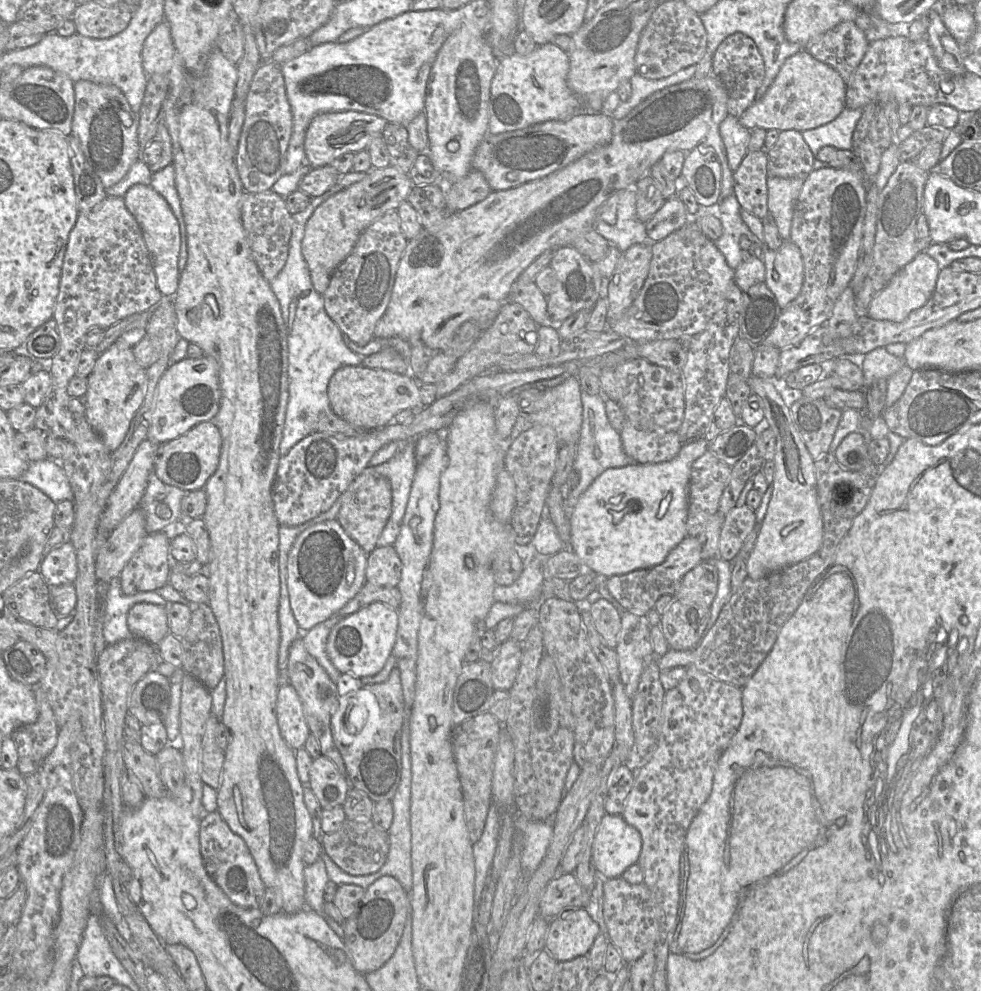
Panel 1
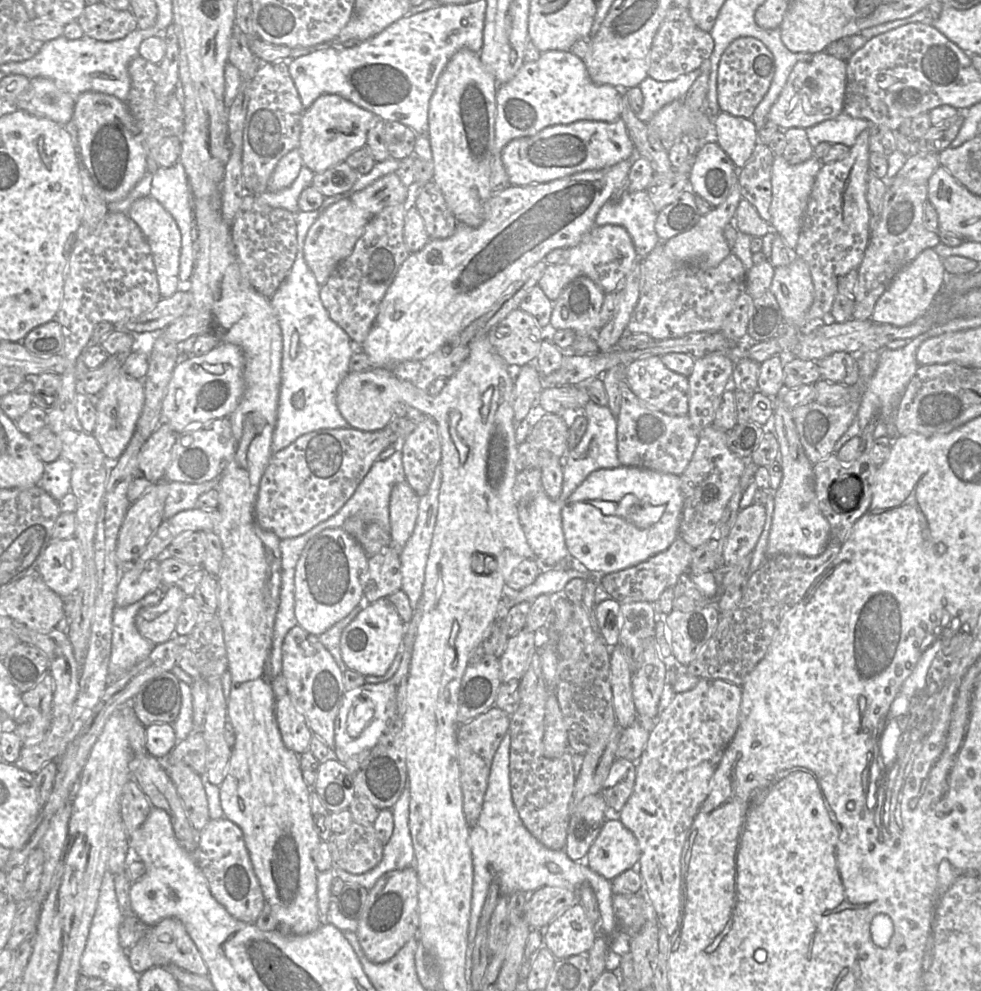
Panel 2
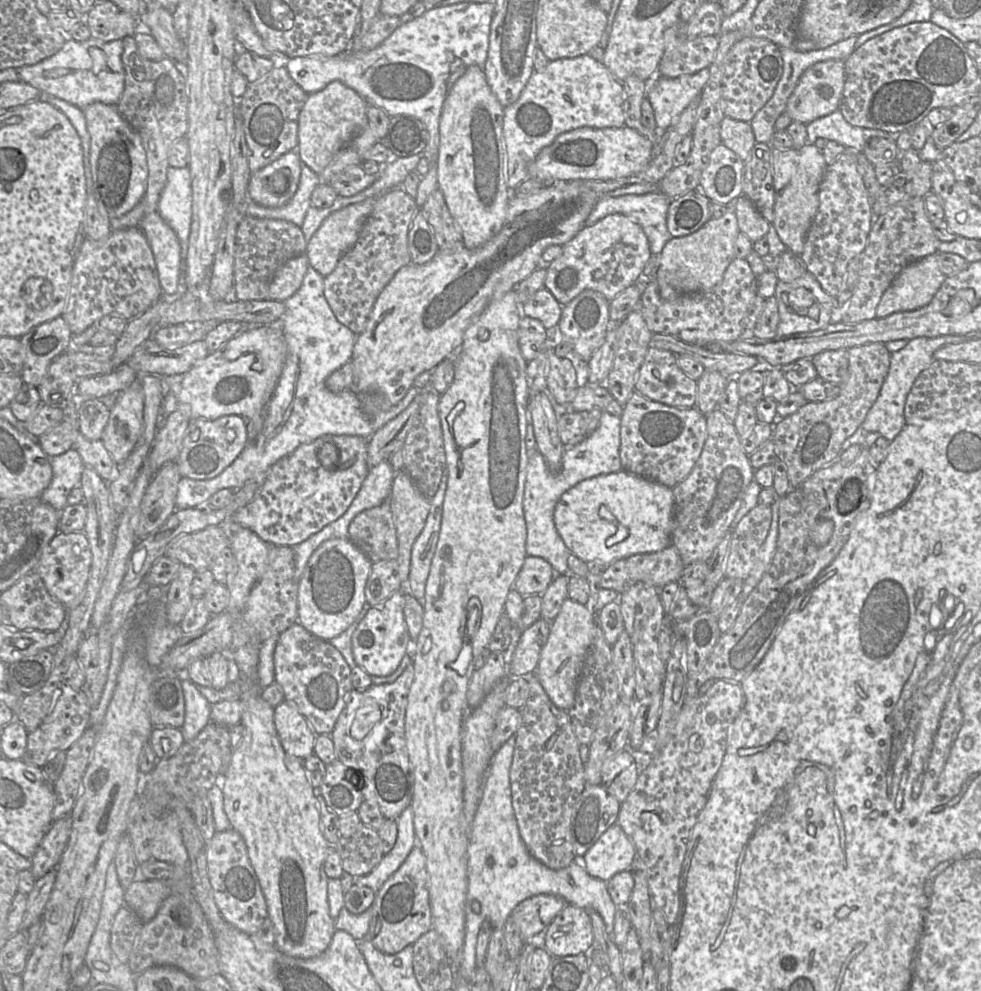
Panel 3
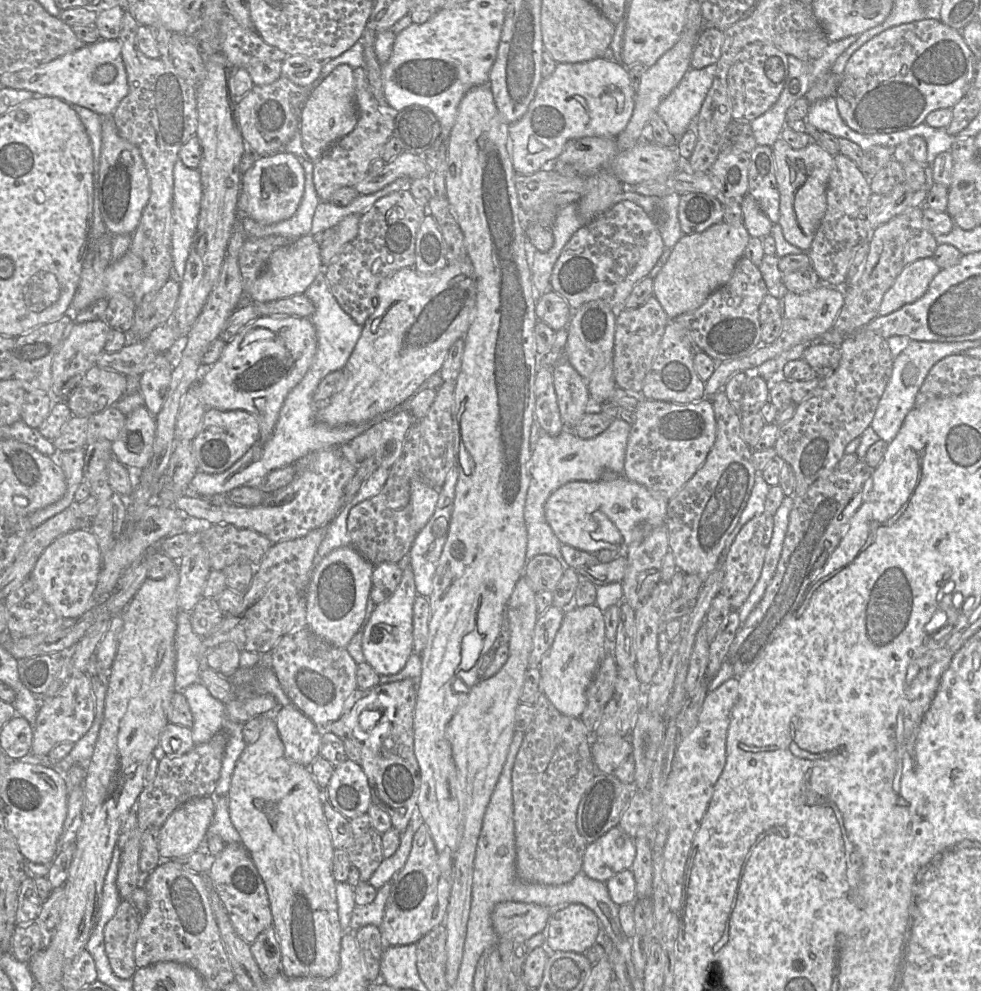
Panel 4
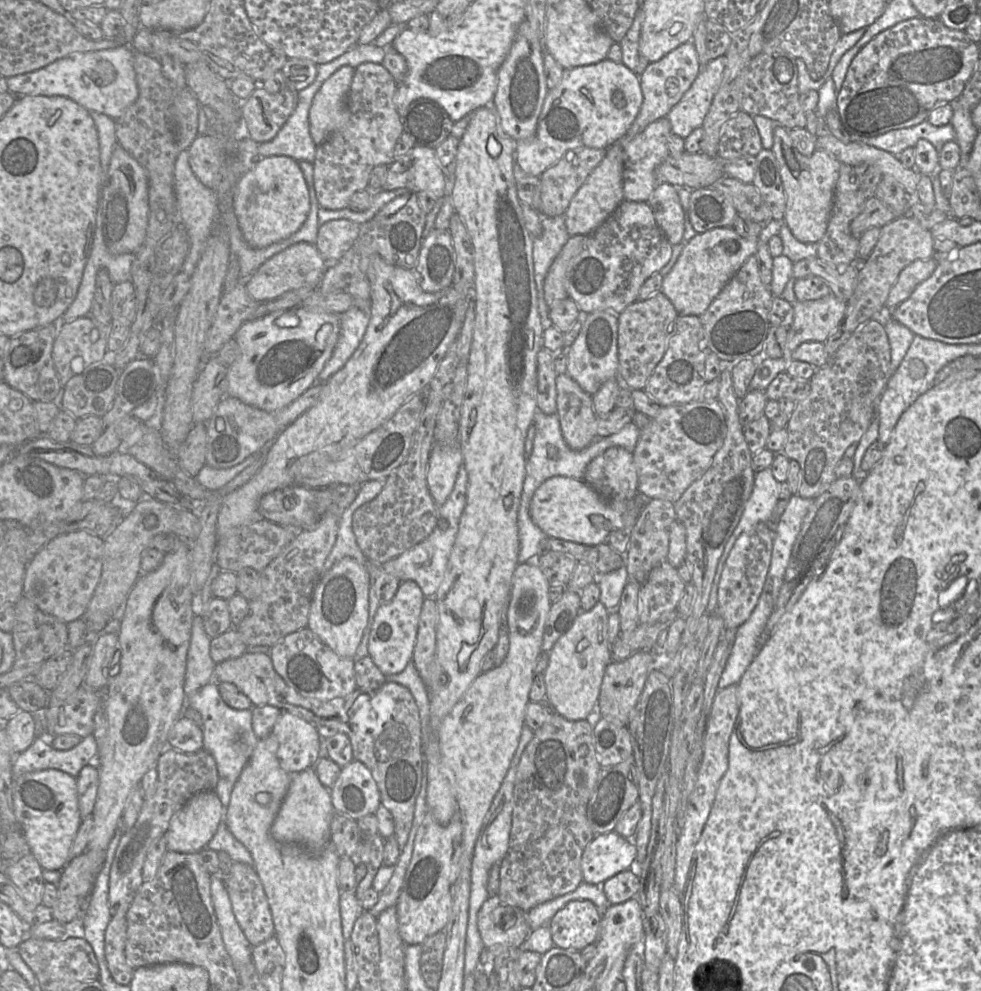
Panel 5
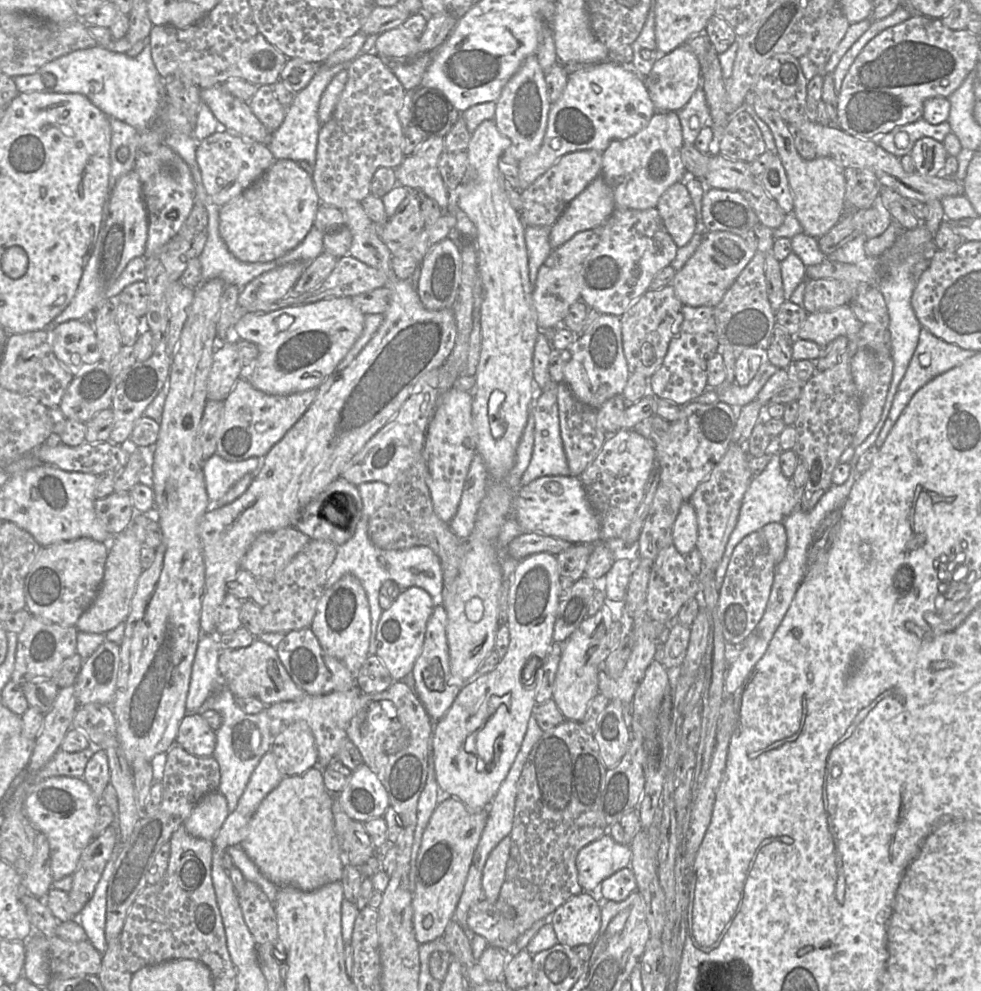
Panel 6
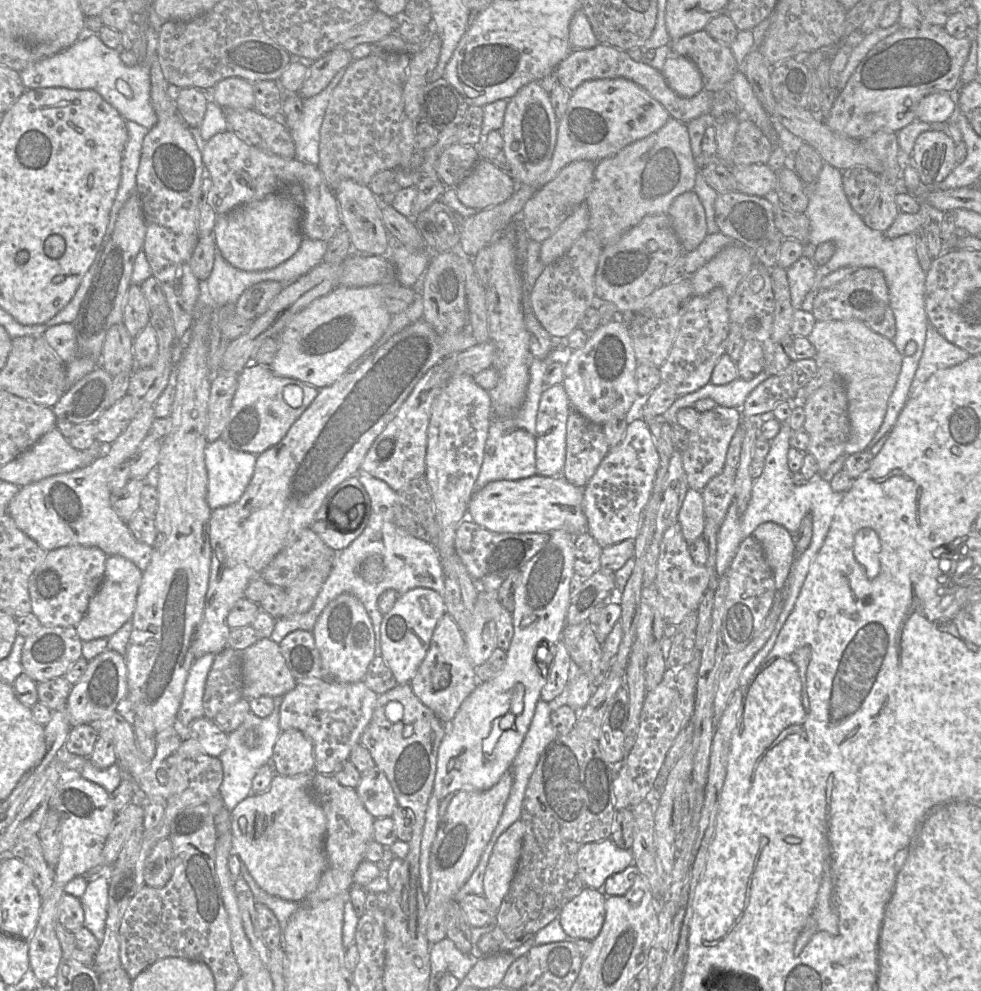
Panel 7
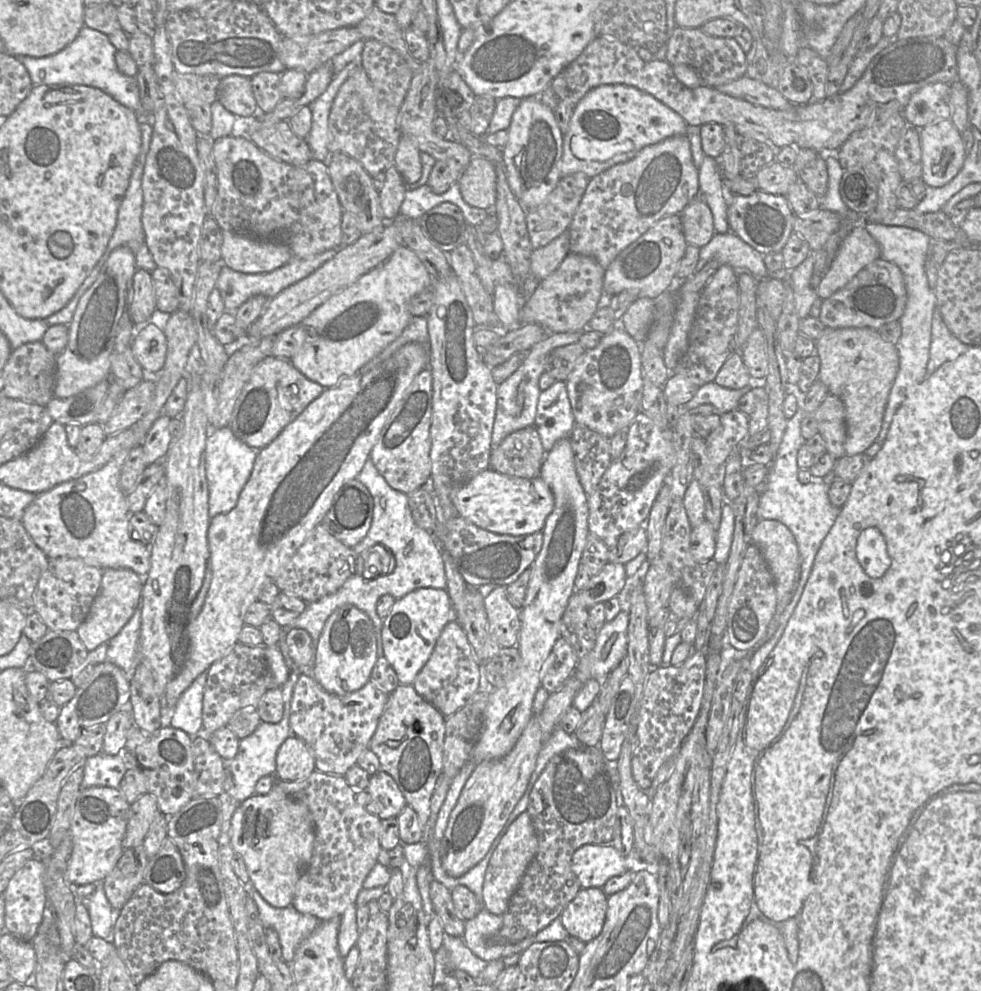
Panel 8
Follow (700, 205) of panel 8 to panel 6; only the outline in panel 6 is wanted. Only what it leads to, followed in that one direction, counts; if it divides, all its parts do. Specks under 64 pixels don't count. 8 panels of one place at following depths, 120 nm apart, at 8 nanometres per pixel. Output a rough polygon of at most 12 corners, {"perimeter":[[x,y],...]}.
{"perimeter":[[670,186],[656,209],[678,248],[696,233],[687,187]]}

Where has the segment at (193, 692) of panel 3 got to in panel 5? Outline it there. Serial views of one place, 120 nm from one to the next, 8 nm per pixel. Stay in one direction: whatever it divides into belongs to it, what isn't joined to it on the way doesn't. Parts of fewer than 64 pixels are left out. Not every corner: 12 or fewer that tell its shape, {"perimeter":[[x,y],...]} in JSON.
{"perimeter":[[218,681],[188,696],[202,715],[203,749],[216,761],[226,815],[259,741],[252,709],[236,710]]}

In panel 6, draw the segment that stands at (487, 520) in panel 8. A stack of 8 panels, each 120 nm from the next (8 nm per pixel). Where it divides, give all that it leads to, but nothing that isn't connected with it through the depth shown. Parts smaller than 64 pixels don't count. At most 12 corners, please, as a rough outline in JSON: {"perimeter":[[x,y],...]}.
{"perimeter":[[543,476],[514,495],[525,532],[602,542],[579,477]]}

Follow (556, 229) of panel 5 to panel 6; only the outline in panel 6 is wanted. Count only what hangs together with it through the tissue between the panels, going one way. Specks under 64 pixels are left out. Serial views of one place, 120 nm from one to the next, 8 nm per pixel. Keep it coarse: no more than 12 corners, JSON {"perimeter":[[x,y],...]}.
{"perimeter":[[526,226],[529,280],[552,252],[551,226]]}

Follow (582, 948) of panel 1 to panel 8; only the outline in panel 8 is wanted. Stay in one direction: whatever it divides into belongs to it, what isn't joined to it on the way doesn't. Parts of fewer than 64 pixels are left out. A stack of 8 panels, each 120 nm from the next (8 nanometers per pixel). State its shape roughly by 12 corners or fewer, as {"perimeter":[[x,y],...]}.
{"perimeter":[[581,888],[560,918],[587,943],[602,931],[608,896]]}

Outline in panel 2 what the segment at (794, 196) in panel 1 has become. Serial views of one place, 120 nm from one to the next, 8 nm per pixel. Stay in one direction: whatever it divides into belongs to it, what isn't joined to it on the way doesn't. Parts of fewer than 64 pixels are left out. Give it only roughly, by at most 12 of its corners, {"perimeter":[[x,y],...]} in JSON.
{"perimeter":[[774,155],[769,224],[796,248],[822,164]]}

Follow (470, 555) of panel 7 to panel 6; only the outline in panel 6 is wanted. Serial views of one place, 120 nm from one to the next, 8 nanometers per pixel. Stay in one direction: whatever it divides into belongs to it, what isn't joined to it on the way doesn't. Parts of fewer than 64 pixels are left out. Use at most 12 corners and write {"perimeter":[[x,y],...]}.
{"perimeter":[[525,532],[509,543],[521,561],[541,552],[558,555],[573,545],[560,538]]}

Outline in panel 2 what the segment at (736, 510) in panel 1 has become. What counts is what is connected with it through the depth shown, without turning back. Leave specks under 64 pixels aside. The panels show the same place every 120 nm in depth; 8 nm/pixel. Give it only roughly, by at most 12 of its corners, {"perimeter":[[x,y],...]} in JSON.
{"perimeter":[[765,506],[740,510],[724,545],[724,566],[751,555]]}

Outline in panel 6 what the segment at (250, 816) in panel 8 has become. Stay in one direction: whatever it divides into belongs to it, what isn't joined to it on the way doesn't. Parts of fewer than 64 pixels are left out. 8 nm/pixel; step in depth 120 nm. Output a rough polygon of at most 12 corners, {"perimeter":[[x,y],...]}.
{"perimeter":[[322,768],[284,777],[239,845],[278,888],[341,881]]}

